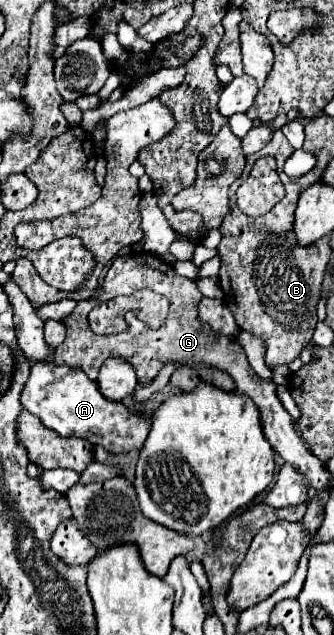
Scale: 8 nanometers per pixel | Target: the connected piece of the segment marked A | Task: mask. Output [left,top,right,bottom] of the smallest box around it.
[21,362,151,454]

